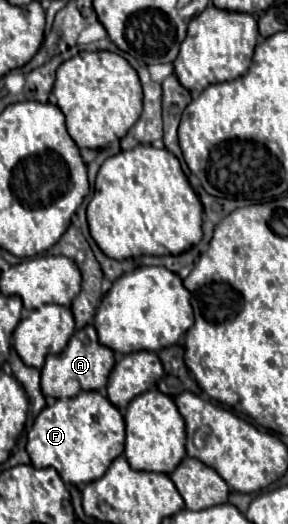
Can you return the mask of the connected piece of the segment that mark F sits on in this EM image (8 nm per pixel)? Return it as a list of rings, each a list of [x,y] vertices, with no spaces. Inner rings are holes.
[[[80,392],[68,400],[46,406],[28,432],[26,450],[36,468],[54,468],[68,484],[98,480],[110,462],[124,454],[124,418],[100,392]]]

